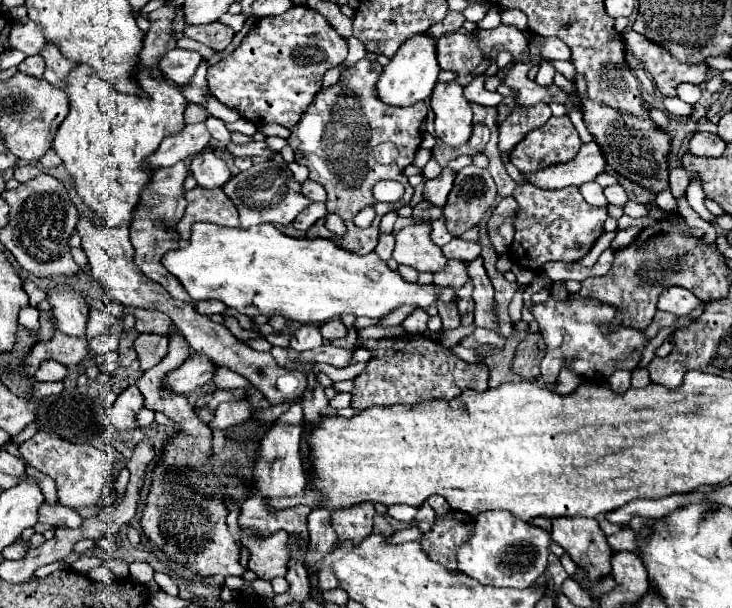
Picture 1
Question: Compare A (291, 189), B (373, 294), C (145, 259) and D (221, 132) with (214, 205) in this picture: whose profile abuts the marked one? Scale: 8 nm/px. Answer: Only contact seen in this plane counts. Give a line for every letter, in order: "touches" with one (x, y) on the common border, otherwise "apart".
A: touches (233, 204)
B: touches (209, 222)
C: touches (180, 218)
D: apart

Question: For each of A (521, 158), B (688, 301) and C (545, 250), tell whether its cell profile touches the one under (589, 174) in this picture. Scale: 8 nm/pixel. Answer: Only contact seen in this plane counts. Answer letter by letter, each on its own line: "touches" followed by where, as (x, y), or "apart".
A: touches (554, 164)
B: apart
C: touches (551, 188)

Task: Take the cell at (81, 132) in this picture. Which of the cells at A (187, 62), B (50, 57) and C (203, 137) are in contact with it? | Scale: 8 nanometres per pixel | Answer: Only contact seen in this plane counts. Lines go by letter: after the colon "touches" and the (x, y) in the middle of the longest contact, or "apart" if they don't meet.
A: touches (170, 80)
B: touches (68, 76)
C: touches (159, 145)

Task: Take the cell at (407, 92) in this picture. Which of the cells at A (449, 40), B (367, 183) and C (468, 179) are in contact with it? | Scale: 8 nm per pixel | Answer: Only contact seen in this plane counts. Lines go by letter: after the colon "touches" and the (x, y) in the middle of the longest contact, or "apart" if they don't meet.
A: touches (437, 55)
B: touches (387, 103)
C: apart

